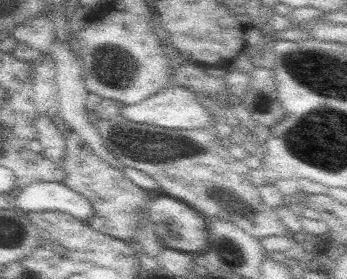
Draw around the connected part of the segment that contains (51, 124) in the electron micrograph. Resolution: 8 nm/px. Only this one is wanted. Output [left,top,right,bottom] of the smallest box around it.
[36,116,67,163]

